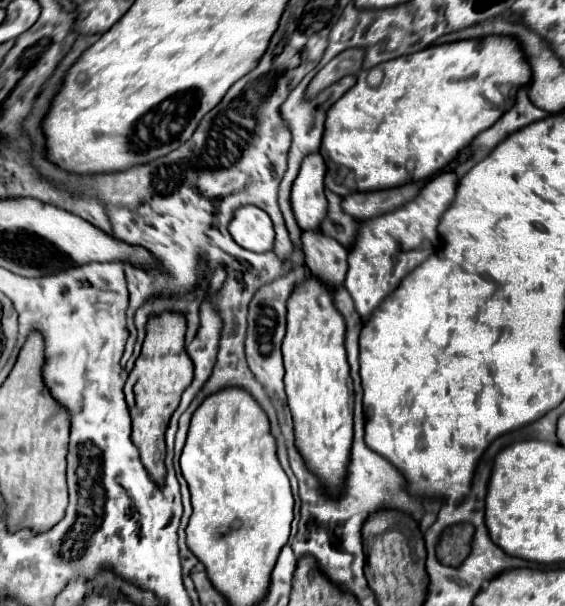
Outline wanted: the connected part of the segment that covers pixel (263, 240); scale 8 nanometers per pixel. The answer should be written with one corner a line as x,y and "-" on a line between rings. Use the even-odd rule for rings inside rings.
253,204
241,206
229,224
229,232
233,240
245,250
251,252
273,250
273,240
275,240
273,224
269,214
259,206

